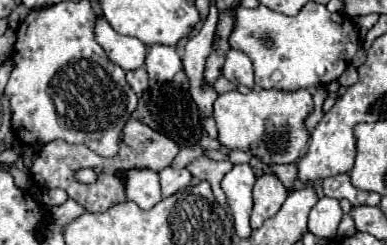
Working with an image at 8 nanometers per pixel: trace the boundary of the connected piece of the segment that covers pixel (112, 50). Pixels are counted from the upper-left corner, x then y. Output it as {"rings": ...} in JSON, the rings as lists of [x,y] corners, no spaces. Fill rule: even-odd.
{"rings":[[[95,16],[93,32],[95,32],[95,40],[107,52],[109,60],[121,66],[125,72],[143,66],[147,46],[139,38],[117,34],[103,16]]]}

